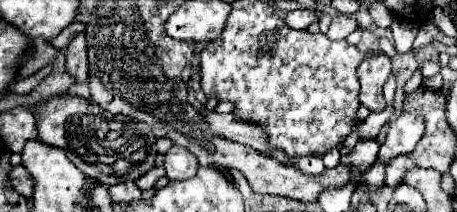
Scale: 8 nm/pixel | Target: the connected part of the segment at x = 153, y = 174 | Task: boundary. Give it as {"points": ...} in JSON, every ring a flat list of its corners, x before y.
{"points":[[156,166,156,168,152,168,148,174,144,174,142,178,138,178,136,180,136,186,144,192,144,190,150,190,150,188,154,188,154,184,160,180,164,176,164,170,162,170,162,166]]}

